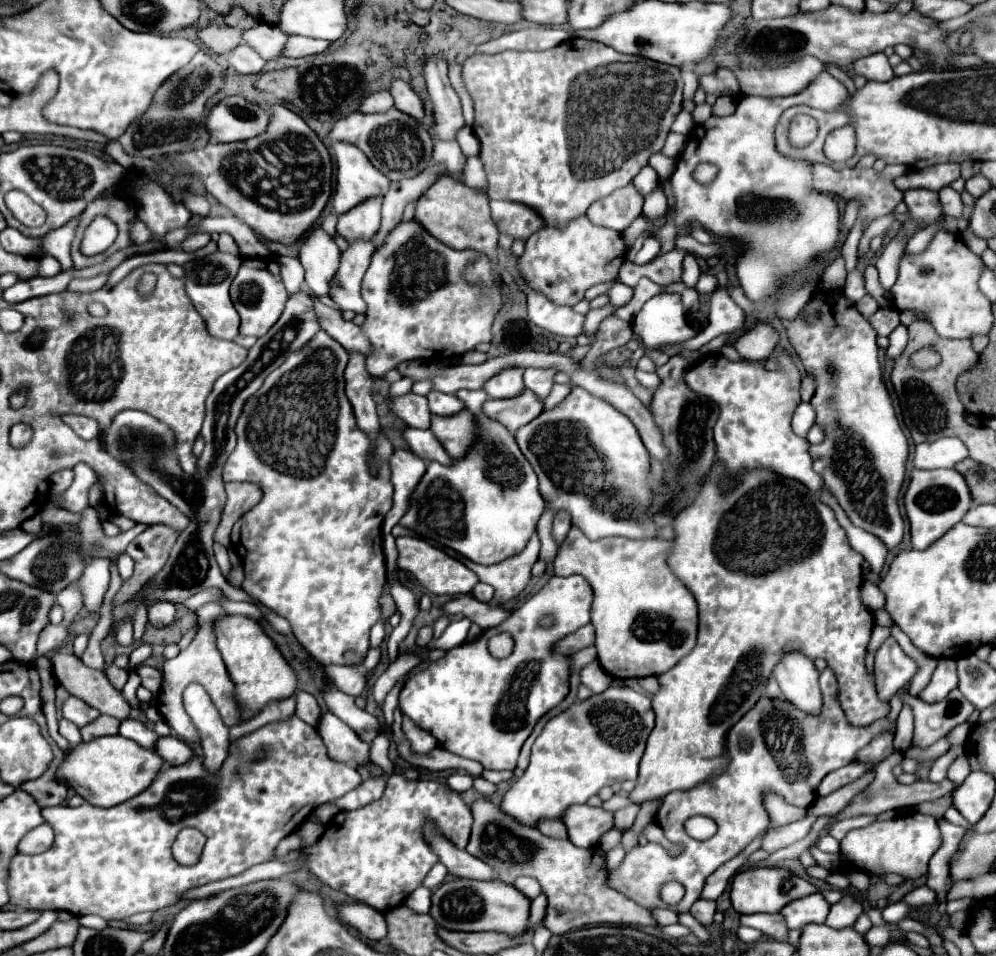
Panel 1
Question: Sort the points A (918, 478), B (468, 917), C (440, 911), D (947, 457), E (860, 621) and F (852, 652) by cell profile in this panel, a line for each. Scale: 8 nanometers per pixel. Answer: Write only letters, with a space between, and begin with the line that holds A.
A
B C
D
E F

